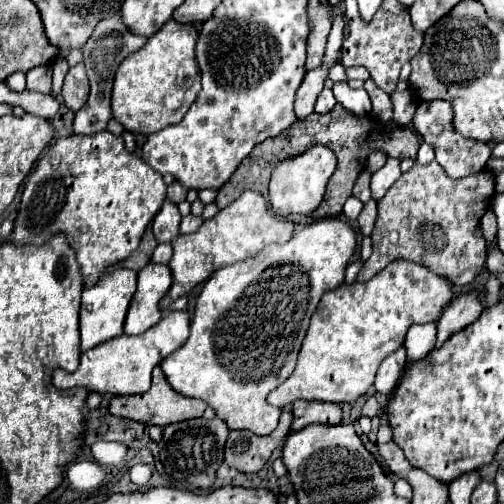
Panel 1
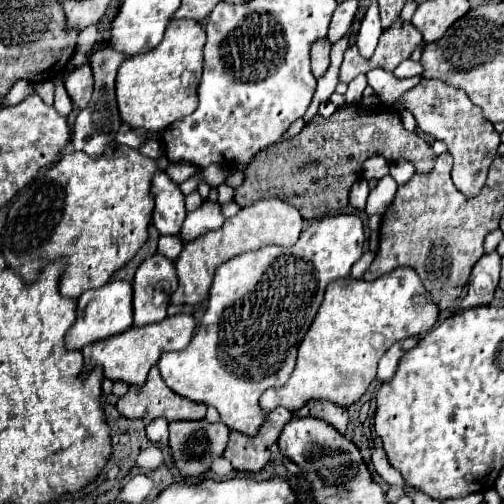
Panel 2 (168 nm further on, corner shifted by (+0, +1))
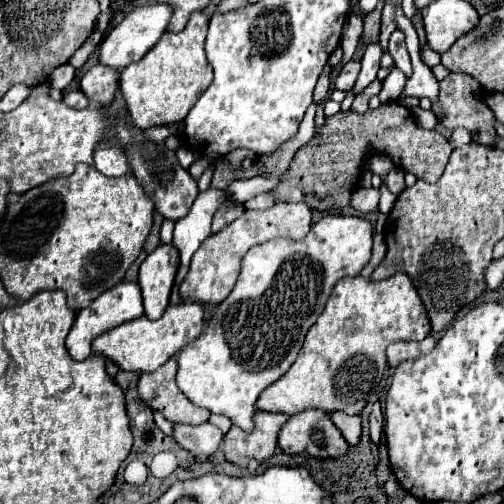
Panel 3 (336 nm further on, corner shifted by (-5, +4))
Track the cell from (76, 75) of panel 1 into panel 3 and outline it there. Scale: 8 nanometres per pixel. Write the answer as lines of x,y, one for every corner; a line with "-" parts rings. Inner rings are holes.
95,65
91,67
83,77
81,77
81,91
87,95
91,103
111,103
115,89
117,89
117,71
107,67
107,65

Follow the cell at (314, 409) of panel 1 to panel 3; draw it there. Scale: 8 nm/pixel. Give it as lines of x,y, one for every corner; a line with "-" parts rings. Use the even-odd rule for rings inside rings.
331,411
331,421
337,425
337,429
343,433
349,445
357,445
361,435
361,417
359,415
347,415
343,411

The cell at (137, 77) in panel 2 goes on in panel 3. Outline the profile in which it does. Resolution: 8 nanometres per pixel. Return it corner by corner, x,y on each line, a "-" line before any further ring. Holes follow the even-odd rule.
199,11
179,33
165,33
159,43
137,63
121,69
119,85
127,103
129,119
135,127
147,129
155,125
179,123
185,119
193,103
207,91
213,71
205,59
205,35
209,19

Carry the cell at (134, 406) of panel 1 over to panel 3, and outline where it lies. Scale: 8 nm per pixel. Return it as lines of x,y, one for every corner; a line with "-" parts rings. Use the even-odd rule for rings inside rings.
171,357
153,373
143,373
137,385
139,399
149,405
153,411
163,413
171,423
199,425
209,419
209,411
201,409
175,387
177,359

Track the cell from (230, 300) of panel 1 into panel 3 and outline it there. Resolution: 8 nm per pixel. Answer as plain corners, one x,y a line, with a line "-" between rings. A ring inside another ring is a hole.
325,215
323,219
319,219
319,221
311,227
309,235
307,235
305,239
301,239
301,241
291,241
291,239
281,239
281,237
279,237
279,239
273,239
273,241
267,241
267,243
261,243
261,245
251,247
251,249
245,253
245,257
241,259
239,277
237,277
237,283
235,283
233,291
229,293
229,297
217,307
217,311
215,311
215,315
211,317
207,329
205,329
191,345
187,345
185,349
181,349
179,355
177,355
177,387
183,391
183,395
185,395
191,403
195,403
197,407
205,407
205,409
209,409
211,413
227,415
237,427
241,427
243,431
251,433
251,431
253,431
253,413
257,411
257,409
255,409
255,403
257,403
259,395
261,395
271,383
275,383
279,377
283,377
283,375
289,371
289,367
295,363
295,359
297,359
297,355
299,355
299,349
301,349
301,345
303,345
303,339
305,339
309,327
311,327
311,325
317,321
317,317
321,315
321,311
323,311
323,307
325,307
325,303
327,303
327,299
329,299
329,295
331,295
335,283
337,283
339,279
343,279
343,277
355,277
355,275
361,273
361,269
363,269
363,267
369,263
369,259
371,259
371,245
373,245
373,227
371,227
371,223
369,223
367,219
361,219
361,217
347,217
347,215

